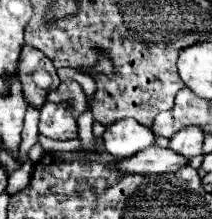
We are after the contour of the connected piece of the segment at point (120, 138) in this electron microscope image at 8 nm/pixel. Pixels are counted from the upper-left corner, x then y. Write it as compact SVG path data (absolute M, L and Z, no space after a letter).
M120 119L114 125L106 127L104 149L112 153L116 159L128 159L146 147L156 145L156 135L150 127L138 123L136 119Z

